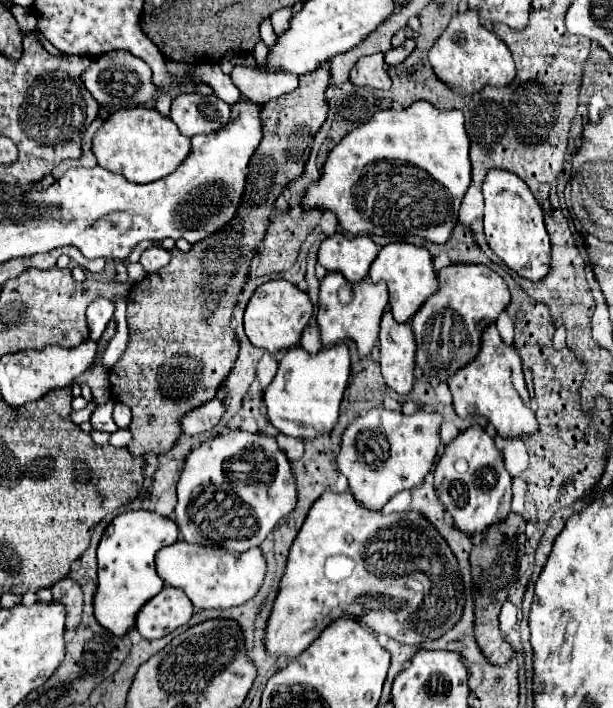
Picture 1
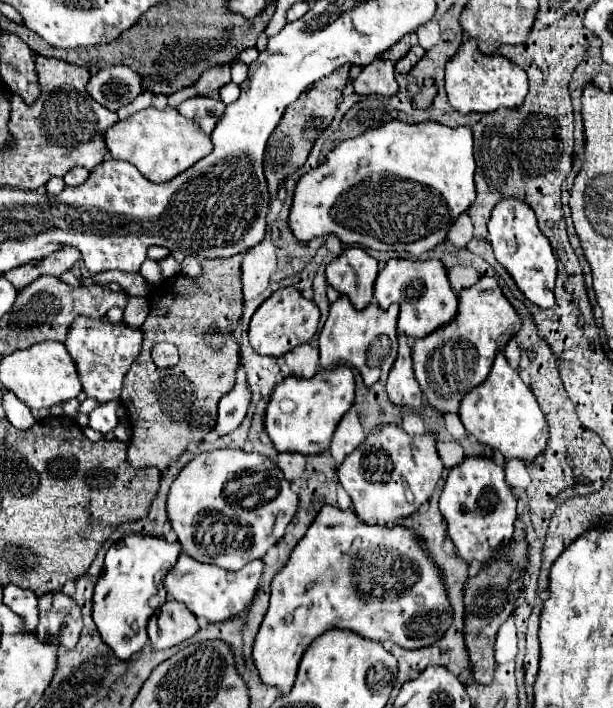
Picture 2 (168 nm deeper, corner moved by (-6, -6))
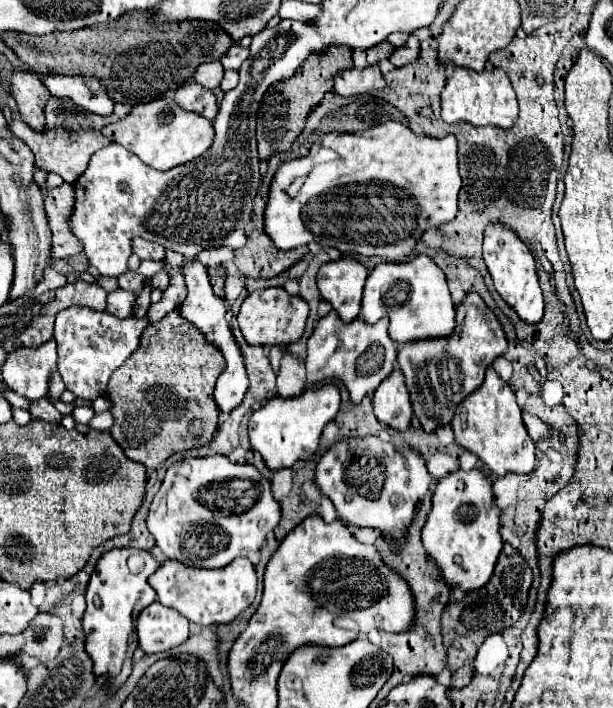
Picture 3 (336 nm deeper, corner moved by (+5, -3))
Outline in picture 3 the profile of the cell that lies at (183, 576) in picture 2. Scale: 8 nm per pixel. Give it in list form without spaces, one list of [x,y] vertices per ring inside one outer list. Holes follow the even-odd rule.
[[[169,559],[149,577],[149,585],[157,591],[157,601],[165,607],[177,609],[189,621],[197,625],[221,625],[233,621],[253,603],[257,577],[249,559],[235,559],[223,569],[195,569]]]

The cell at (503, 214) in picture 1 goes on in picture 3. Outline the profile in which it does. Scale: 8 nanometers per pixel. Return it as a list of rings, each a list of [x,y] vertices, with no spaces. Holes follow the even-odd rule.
[[[497,221],[489,223],[485,227],[483,259],[485,259],[485,265],[493,277],[493,285],[499,291],[499,295],[517,311],[517,315],[525,323],[539,323],[541,315],[543,315],[543,295],[541,295],[541,287],[539,287],[537,265],[535,265],[533,253],[519,239],[519,235],[503,223],[497,223]]]

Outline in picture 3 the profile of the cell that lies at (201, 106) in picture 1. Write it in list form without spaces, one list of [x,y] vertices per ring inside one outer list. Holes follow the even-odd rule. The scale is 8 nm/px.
[[[187,83],[175,91],[175,103],[185,111],[199,113],[205,119],[213,119],[217,113],[217,99],[211,89],[203,89],[197,83]]]

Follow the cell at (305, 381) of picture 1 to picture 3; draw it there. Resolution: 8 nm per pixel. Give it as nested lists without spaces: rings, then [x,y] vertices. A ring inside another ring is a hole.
[[[309,385],[301,395],[283,399],[281,395],[271,397],[265,401],[265,405],[255,411],[249,419],[249,439],[251,447],[261,453],[265,459],[265,465],[269,469],[283,469],[283,467],[293,467],[297,459],[309,459],[317,451],[319,435],[323,427],[335,419],[339,411],[339,389],[337,385]]]

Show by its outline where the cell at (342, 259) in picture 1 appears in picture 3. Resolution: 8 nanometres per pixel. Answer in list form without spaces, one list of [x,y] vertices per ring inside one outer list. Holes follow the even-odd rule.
[[[343,255],[337,261],[323,263],[317,273],[321,297],[333,305],[333,309],[345,323],[359,315],[365,279],[367,269],[351,255]]]

